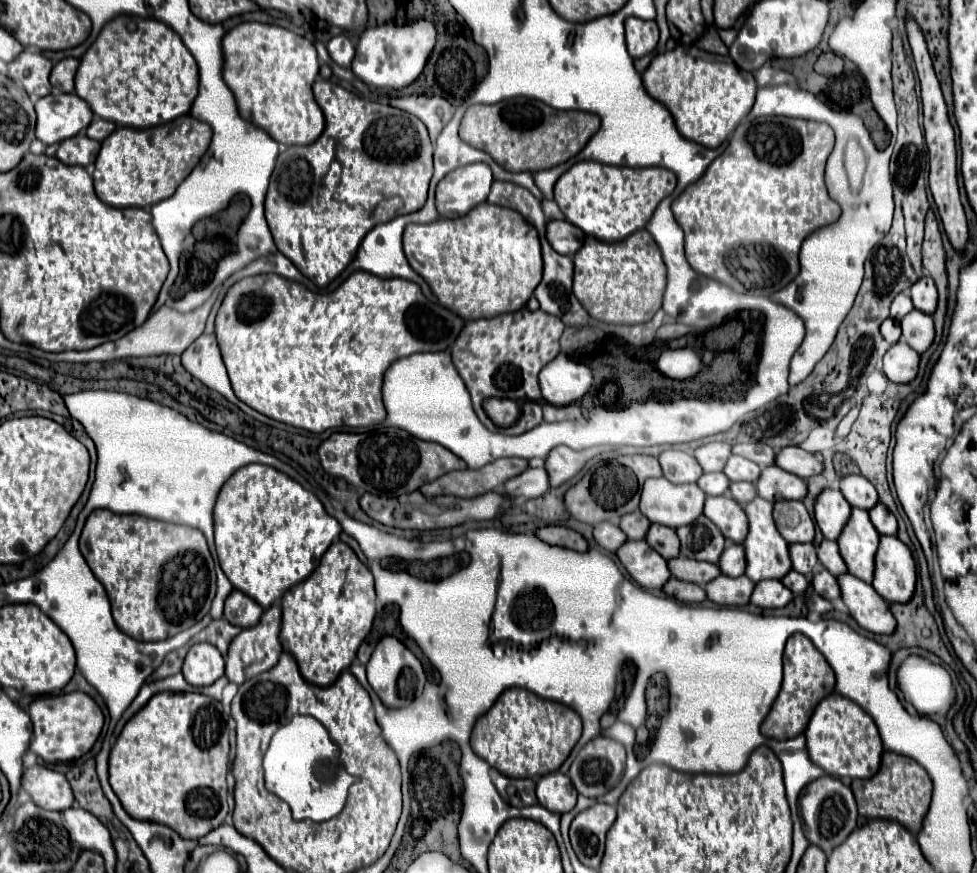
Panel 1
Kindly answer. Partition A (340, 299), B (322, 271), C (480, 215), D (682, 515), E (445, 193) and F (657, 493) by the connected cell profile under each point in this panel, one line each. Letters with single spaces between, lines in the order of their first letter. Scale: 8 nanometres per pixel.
A
B
C
D F
E

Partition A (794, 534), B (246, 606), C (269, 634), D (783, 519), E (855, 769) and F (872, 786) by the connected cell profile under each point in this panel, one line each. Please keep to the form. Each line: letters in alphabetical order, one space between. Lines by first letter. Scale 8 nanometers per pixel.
A D
B
C
E
F

